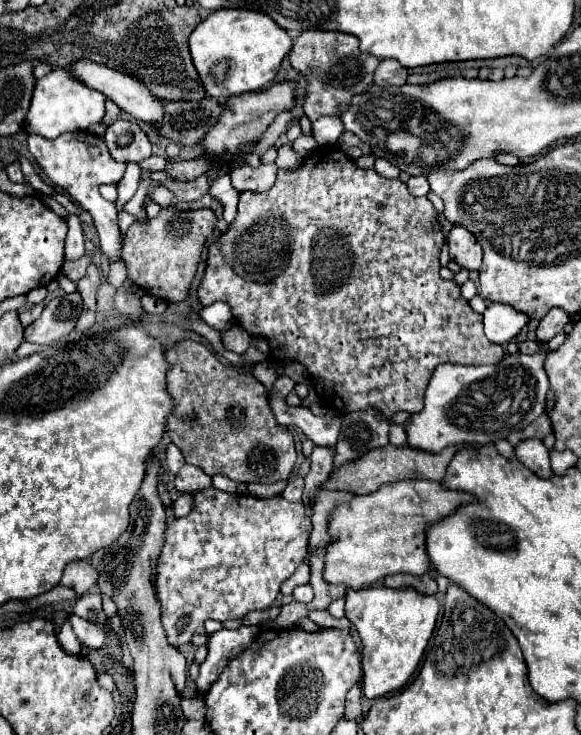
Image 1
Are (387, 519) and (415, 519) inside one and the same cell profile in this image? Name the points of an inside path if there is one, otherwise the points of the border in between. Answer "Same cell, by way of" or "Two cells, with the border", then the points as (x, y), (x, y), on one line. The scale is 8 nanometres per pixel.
Same cell, by way of (401, 522)

